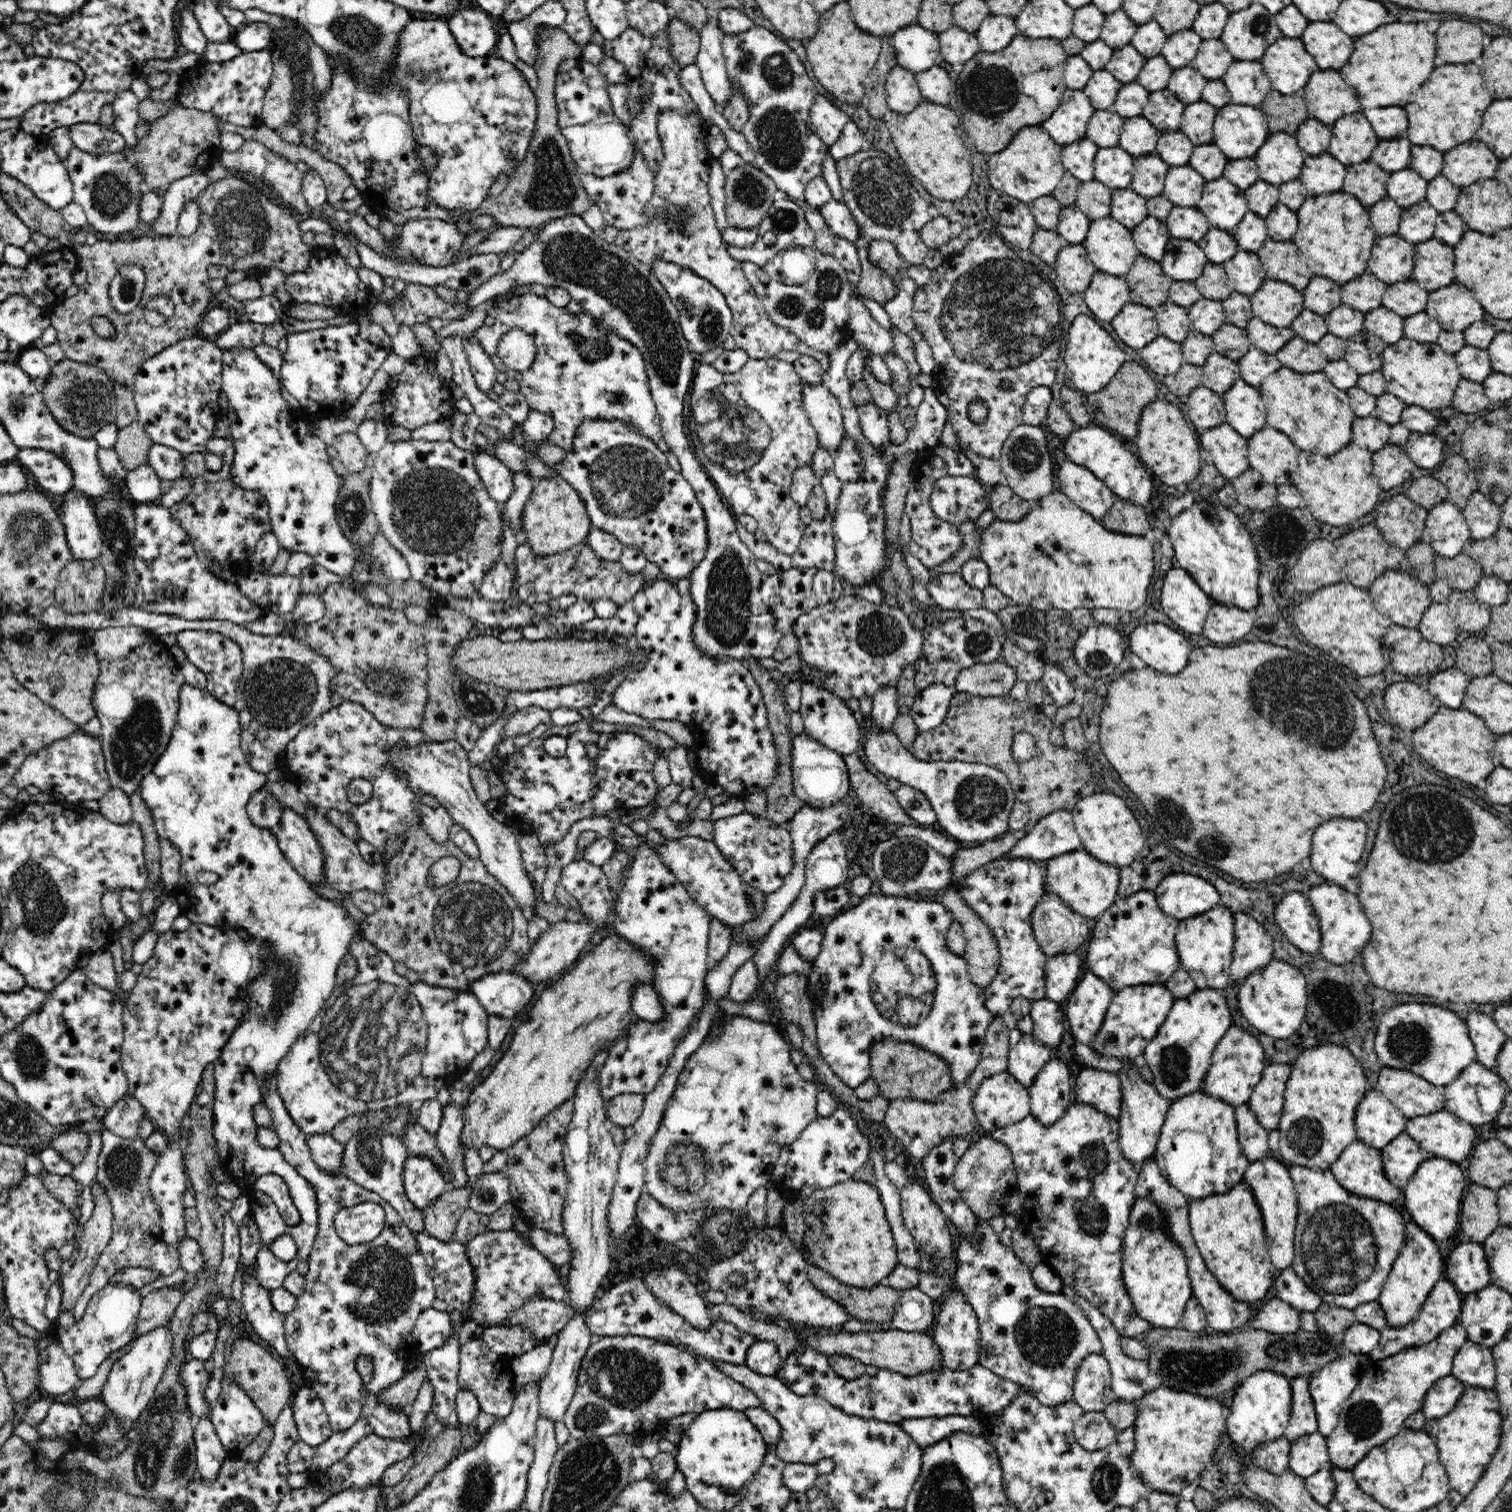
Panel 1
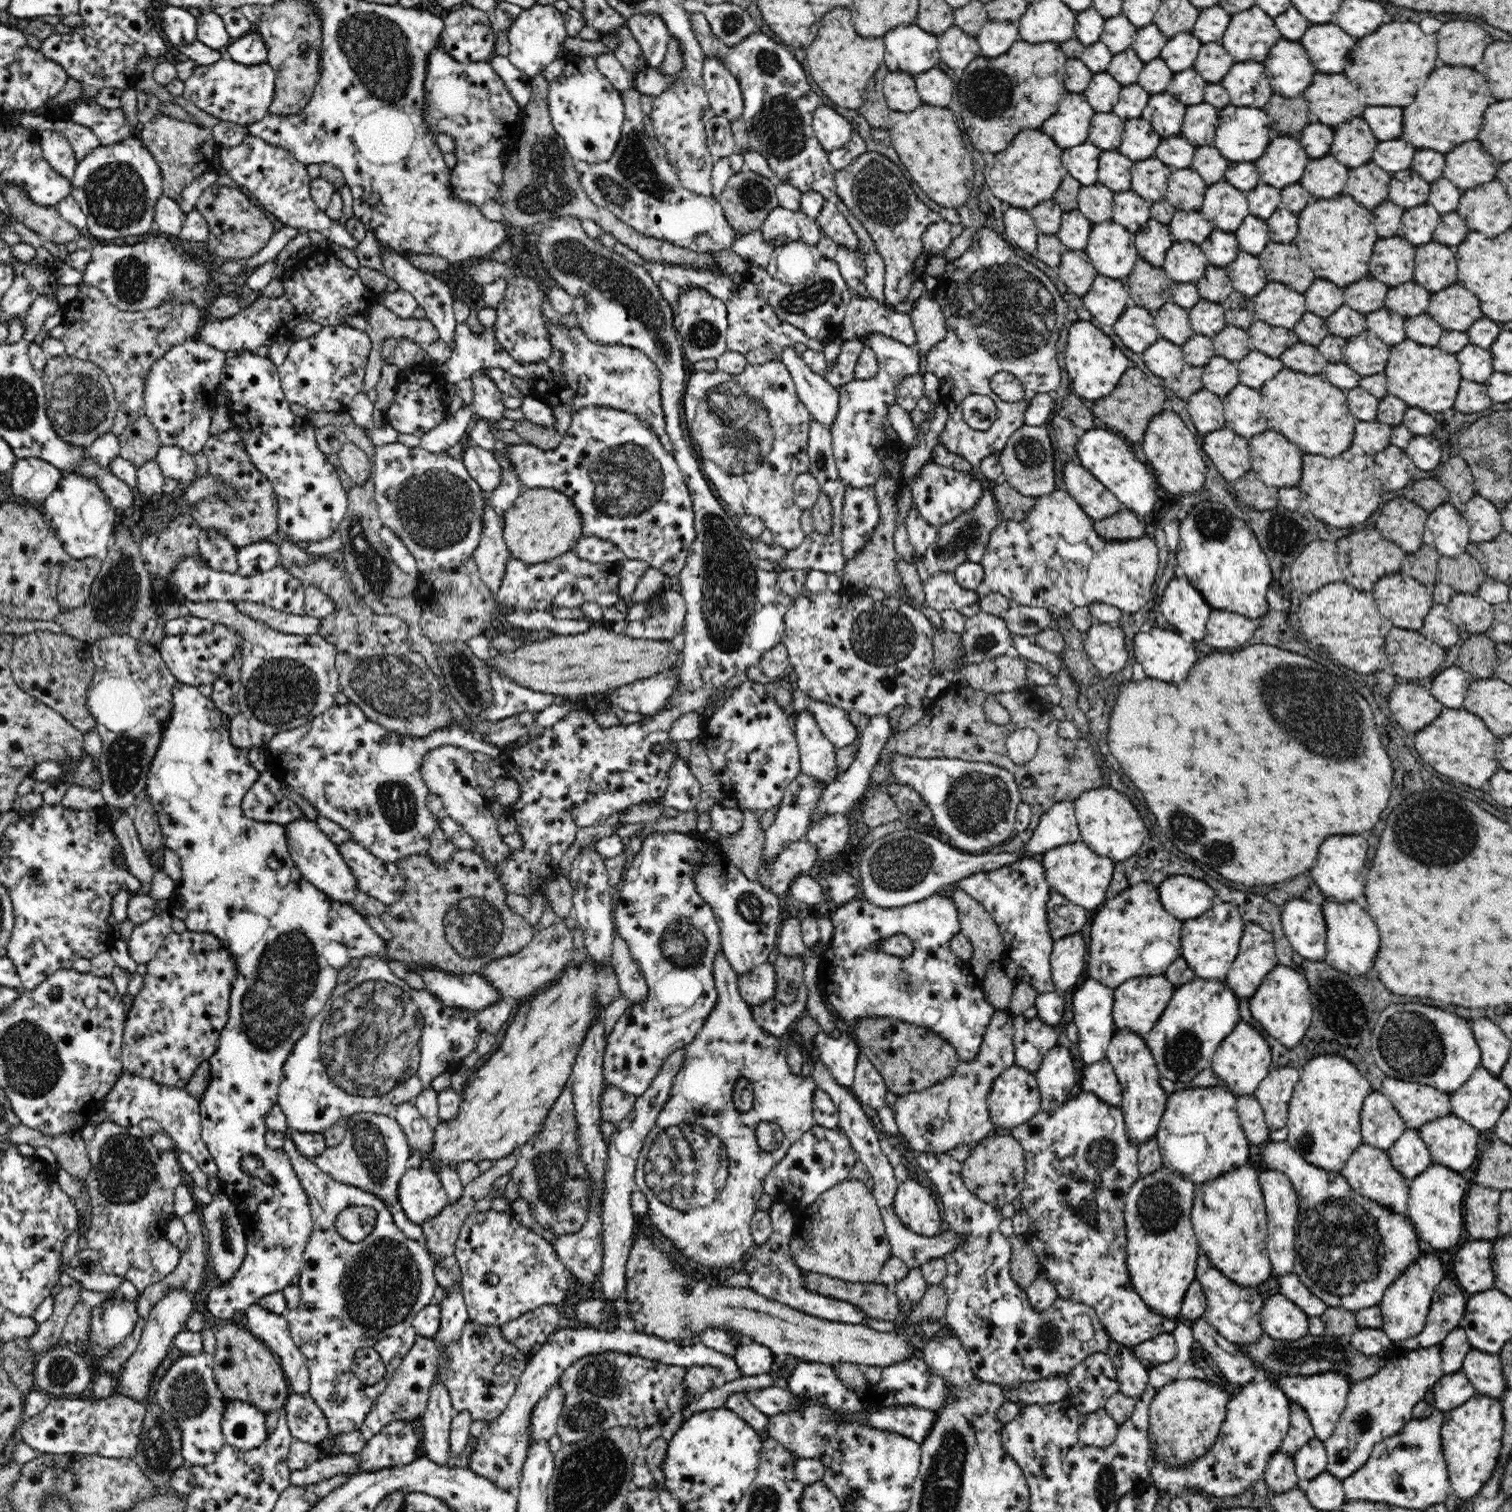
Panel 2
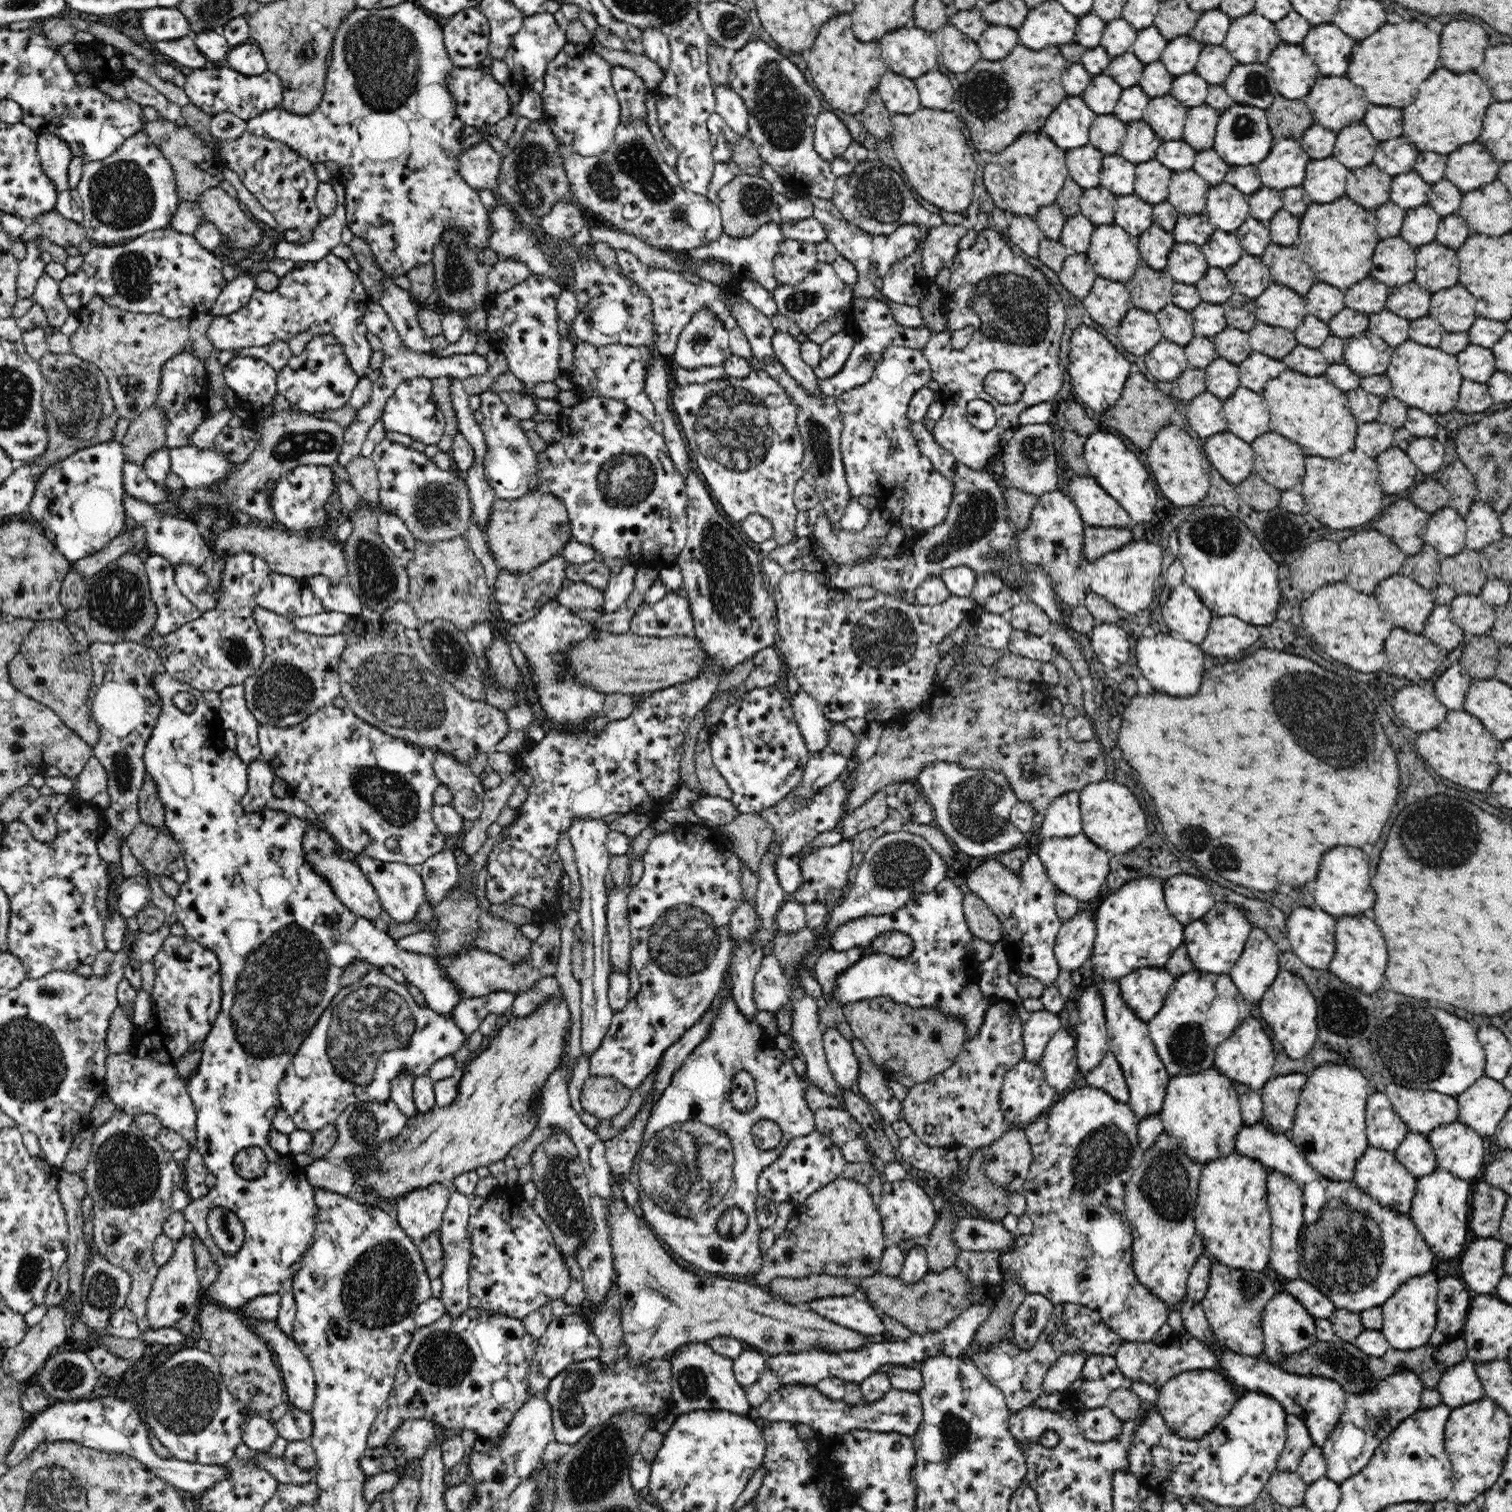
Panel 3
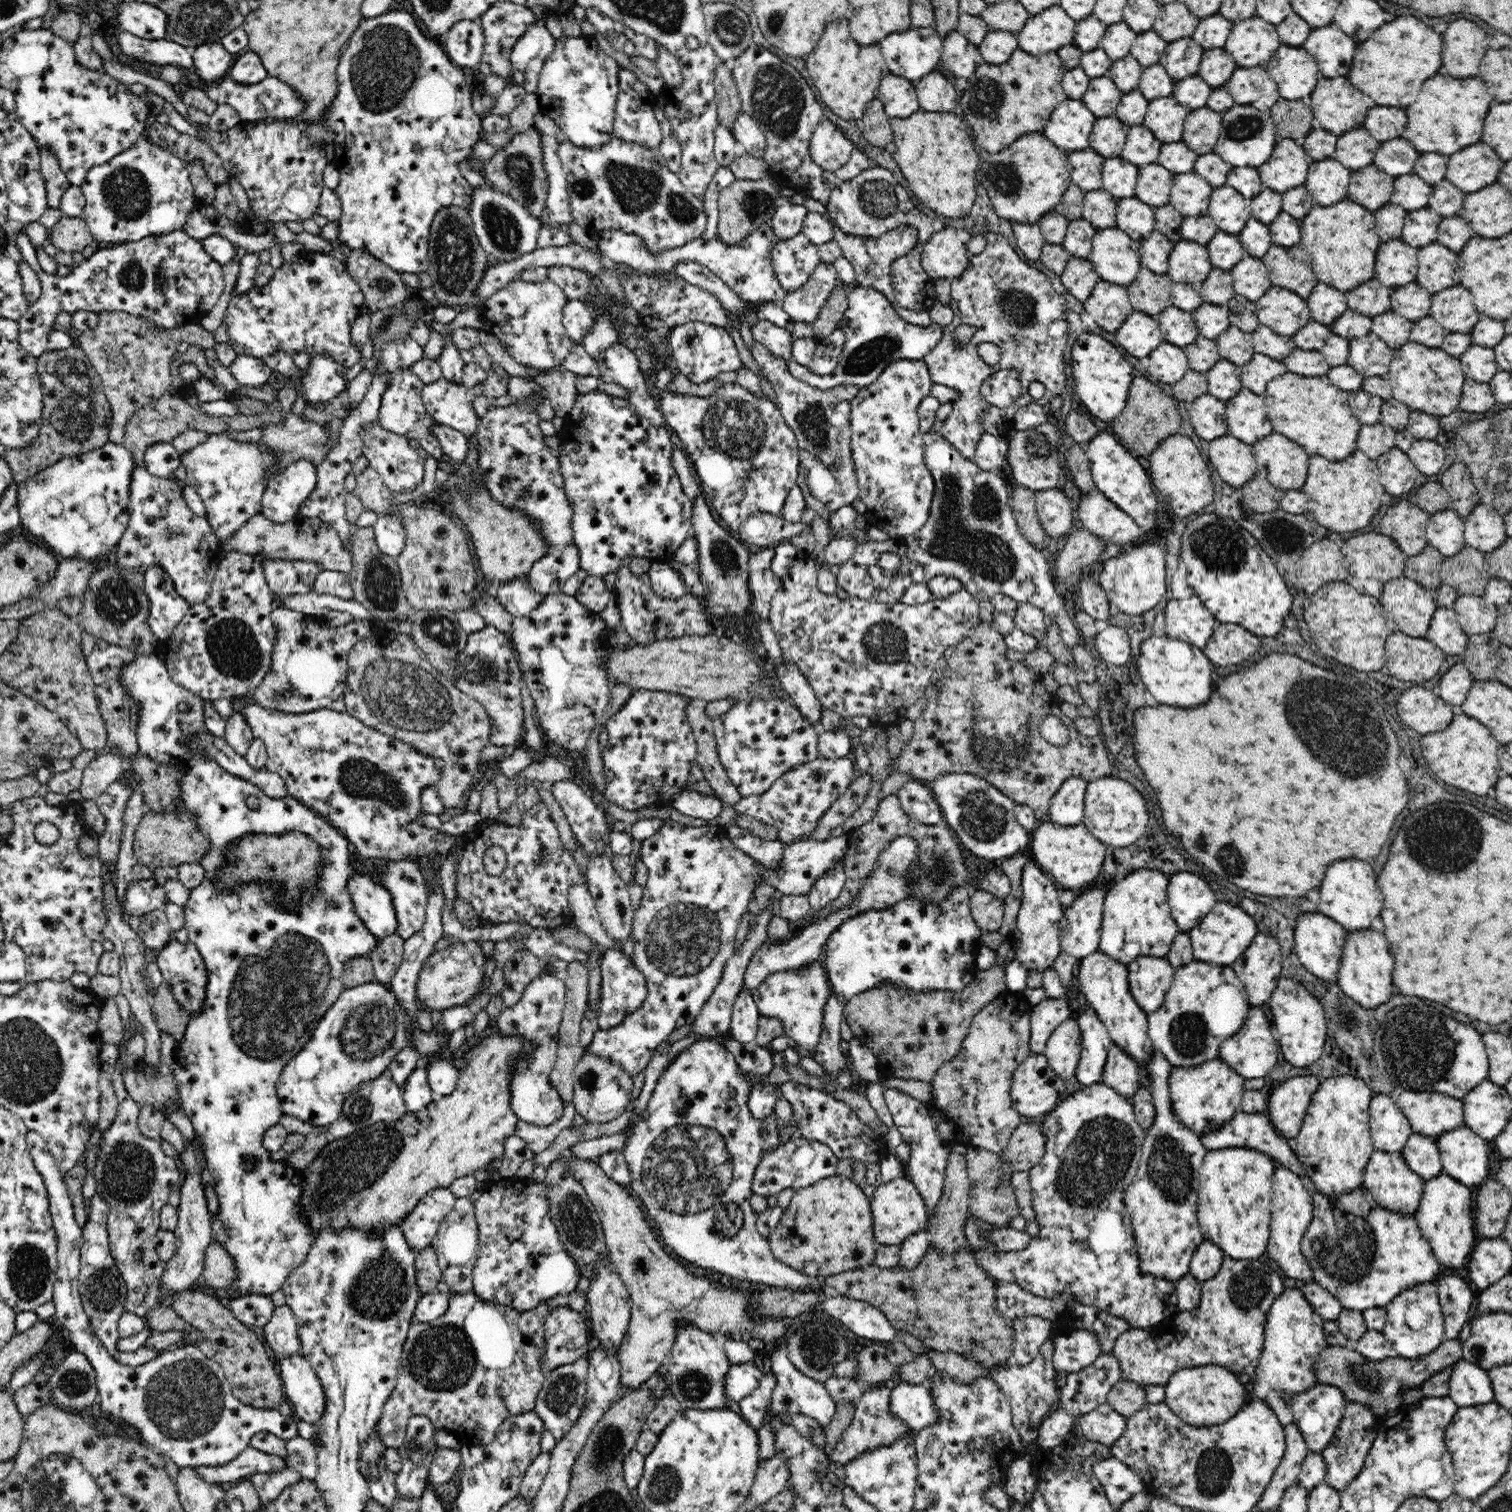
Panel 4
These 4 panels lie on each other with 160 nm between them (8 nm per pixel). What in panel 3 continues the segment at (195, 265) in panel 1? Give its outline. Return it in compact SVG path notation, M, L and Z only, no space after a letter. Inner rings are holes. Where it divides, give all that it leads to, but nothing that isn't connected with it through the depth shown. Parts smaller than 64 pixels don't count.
M222 187L209 188L199 194L197 204L206 219L214 224L226 240L236 248L249 249L262 238L262 230L241 205ZM94 297L84 308L73 312L77 313L79 327L74 334L69 336L72 346L71 353L84 361L95 364L104 373L118 416L113 440L121 443L126 436L130 422L149 406L156 404L161 385L162 365L188 349L191 320L184 317L170 320L156 313L123 311L120 307L110 306L100 297Z

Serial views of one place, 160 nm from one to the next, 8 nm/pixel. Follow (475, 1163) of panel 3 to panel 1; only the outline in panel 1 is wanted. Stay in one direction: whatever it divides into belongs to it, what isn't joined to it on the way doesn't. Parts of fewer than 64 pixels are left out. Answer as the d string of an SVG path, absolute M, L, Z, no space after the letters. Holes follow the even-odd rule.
M612 935L598 940L594 948L579 958L572 968L548 983L528 1012L527 1023L520 1023L512 1030L510 1045L492 1072L471 1090L468 1104L462 1108L464 1128L458 1140L462 1149L480 1150L483 1146L489 1146L496 1151L506 1151L517 1140L530 1134L549 1112L568 1098L572 1099L576 1084L590 1065L594 1054L602 1048L610 1048L614 1040L626 1034L626 1028L639 1019L630 1005L630 990L634 982L651 984L652 977L653 966L642 956L640 948L624 937Z

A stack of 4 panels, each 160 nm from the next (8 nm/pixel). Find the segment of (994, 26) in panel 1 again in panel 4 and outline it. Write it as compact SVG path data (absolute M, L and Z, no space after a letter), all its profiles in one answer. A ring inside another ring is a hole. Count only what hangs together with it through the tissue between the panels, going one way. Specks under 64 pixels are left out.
M989 31L978 45L984 62L1004 64L1010 55L1019 48L1017 35L1008 31Z

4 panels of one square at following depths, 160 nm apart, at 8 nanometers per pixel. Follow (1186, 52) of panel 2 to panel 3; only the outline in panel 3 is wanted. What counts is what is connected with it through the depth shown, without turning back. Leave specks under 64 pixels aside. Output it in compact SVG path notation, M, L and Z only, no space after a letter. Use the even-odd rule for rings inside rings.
M1177 36L1169 41L1161 56L1168 72L1174 76L1194 73L1203 44L1191 36Z

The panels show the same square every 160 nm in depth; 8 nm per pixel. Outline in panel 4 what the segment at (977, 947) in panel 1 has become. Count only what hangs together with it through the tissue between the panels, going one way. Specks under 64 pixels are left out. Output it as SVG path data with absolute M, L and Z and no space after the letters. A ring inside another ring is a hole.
M985 890L971 891L970 910L982 931L998 930L1003 920L1003 901Z

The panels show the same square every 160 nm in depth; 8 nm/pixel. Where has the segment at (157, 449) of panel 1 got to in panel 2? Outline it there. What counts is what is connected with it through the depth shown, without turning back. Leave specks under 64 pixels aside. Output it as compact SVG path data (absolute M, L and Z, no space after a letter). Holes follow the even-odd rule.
M162 445L155 461L160 465L166 478L174 478L178 482L190 484L197 478L195 454L186 452L179 446Z

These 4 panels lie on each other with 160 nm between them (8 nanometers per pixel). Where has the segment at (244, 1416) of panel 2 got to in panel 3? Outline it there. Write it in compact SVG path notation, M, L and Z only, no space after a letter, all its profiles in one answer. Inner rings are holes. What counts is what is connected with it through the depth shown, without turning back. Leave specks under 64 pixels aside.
M250 1415L241 1429L244 1445L258 1452L268 1452L279 1437L267 1415Z

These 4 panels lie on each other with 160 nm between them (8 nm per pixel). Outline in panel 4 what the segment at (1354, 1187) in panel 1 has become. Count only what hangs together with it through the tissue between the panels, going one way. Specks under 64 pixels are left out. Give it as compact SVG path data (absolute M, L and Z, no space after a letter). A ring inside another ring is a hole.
M1375 1150L1371 1154L1364 1174L1364 1186L1376 1203L1384 1209L1402 1215L1414 1216L1424 1194L1424 1184L1425 1181L1406 1165L1401 1153Z

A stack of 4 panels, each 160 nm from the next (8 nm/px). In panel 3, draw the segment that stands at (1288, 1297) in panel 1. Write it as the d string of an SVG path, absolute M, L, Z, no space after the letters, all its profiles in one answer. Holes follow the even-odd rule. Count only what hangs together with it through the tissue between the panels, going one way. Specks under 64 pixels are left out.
M1302 1278L1290 1281L1286 1290L1296 1297L1316 1319L1328 1319L1337 1310L1325 1294Z

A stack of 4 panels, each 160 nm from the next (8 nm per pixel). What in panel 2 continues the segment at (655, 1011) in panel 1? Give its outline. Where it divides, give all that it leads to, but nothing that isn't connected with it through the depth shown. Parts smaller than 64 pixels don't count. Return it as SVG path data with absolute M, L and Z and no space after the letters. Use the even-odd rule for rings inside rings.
M617 931L614 932L610 966L618 981L620 992L630 999L631 1003L644 1002L644 998L648 996L646 979L632 958L628 943Z

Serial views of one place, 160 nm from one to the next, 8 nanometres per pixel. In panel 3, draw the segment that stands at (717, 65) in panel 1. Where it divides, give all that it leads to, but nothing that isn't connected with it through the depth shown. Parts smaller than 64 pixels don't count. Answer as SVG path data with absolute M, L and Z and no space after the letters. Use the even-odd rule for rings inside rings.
M717 86L714 89L716 97L716 110L728 123L728 126L740 137L749 138L749 110L744 104L744 99L726 86Z

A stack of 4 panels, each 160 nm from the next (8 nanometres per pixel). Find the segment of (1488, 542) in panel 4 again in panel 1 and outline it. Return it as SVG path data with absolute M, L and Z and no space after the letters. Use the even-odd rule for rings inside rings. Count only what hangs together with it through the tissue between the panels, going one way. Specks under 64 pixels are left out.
M1479 491L1470 496L1461 513L1469 526L1471 540L1490 538L1501 527L1501 505L1489 500Z

